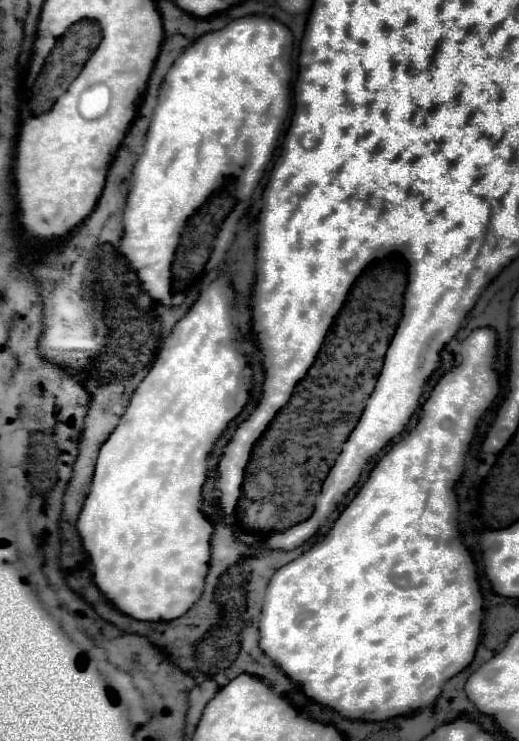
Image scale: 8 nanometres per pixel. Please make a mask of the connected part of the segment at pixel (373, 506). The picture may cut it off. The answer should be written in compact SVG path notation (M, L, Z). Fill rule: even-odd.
M477 328L473 330L463 342L461 350L455 352L455 366L453 370L445 372L437 384L433 386L427 402L423 404L421 416L417 426L409 432L409 436L403 438L403 442L395 444L371 470L369 478L357 492L357 496L349 502L349 506L343 508L331 530L325 534L323 540L313 544L307 552L303 552L299 558L293 562L281 566L265 592L265 602L263 602L263 616L259 622L259 634L261 634L261 648L263 652L275 660L281 670L295 680L303 692L317 700L323 706L331 706L333 710L341 712L347 718L353 720L385 720L391 716L401 716L401 714L413 714L425 706L431 706L435 698L441 694L443 682L453 678L459 670L463 670L475 656L477 644L479 644L479 634L481 634L481 614L483 614L483 596L479 590L477 582L477 568L473 562L471 552L467 546L461 542L455 530L457 522L457 512L459 512L459 500L455 494L455 486L461 480L463 466L465 466L465 456L471 448L471 442L475 438L475 426L479 420L485 416L485 412L491 408L495 402L501 386L499 386L499 376L495 372L495 362L497 362L497 332L493 328Z

